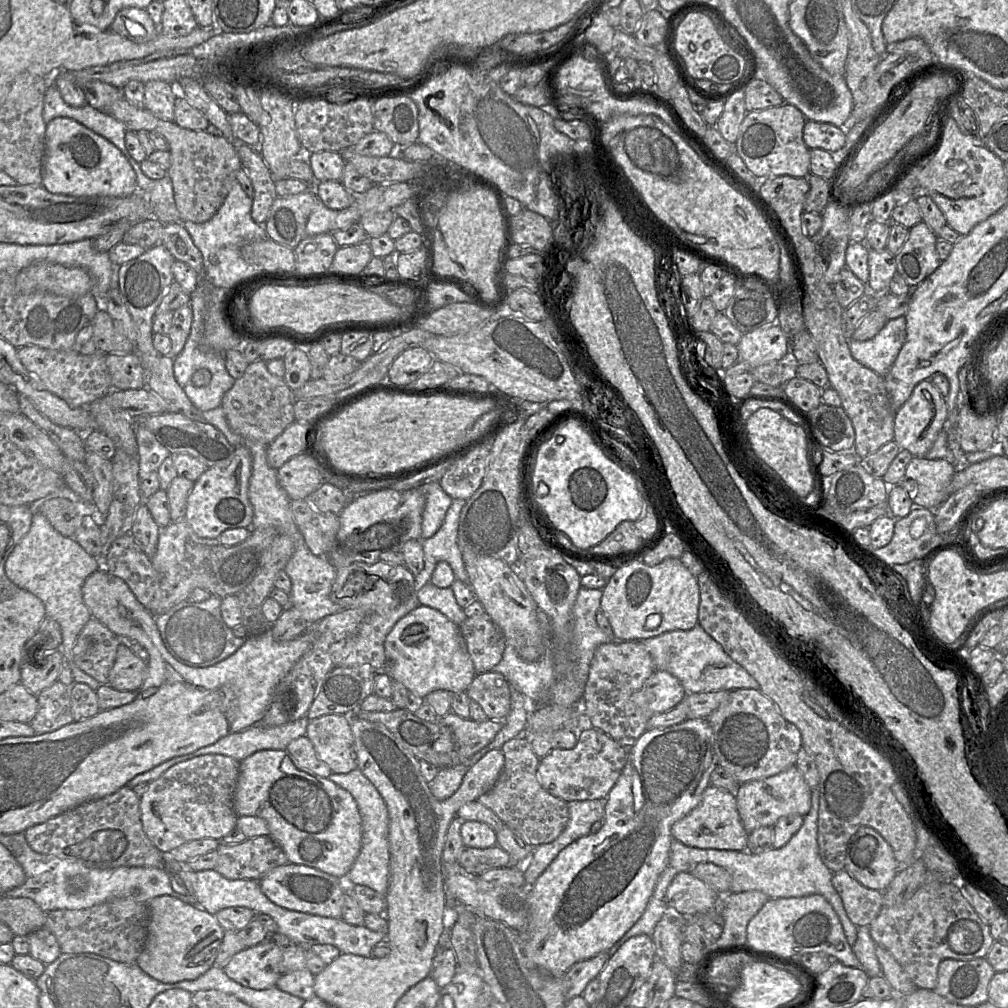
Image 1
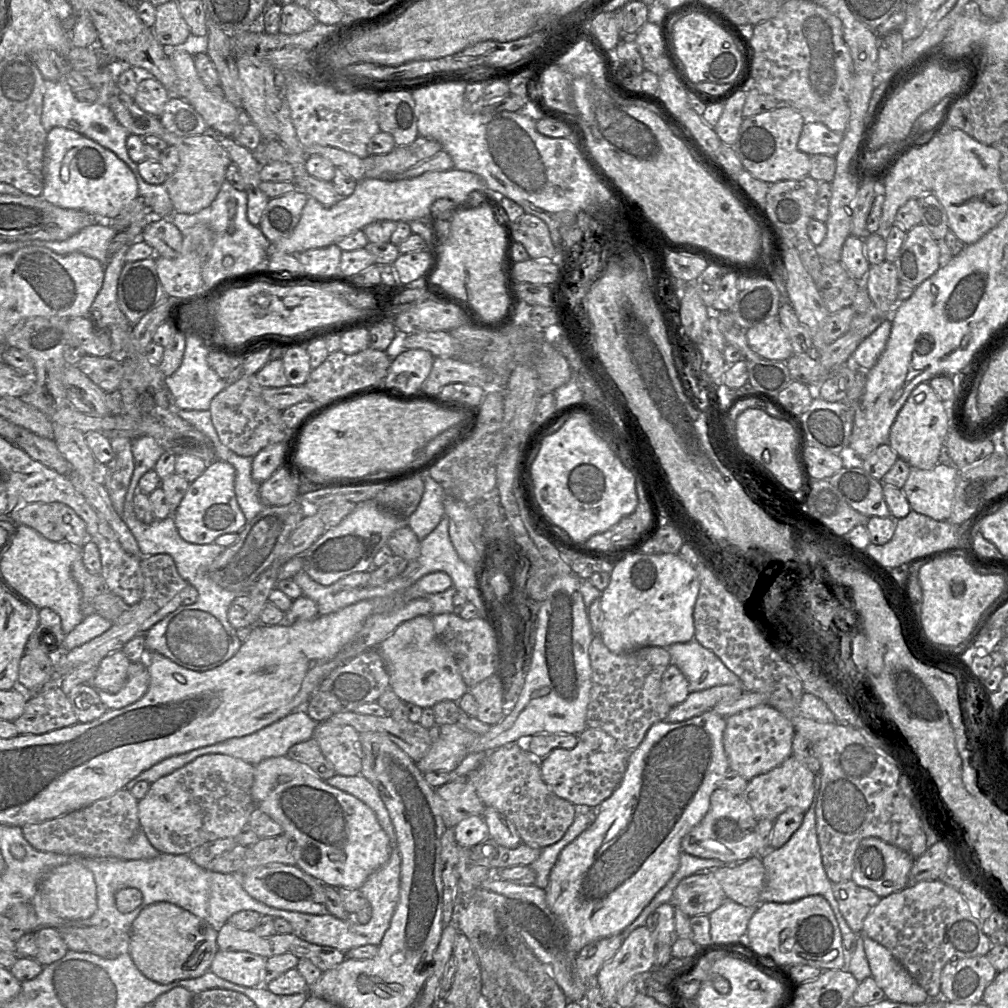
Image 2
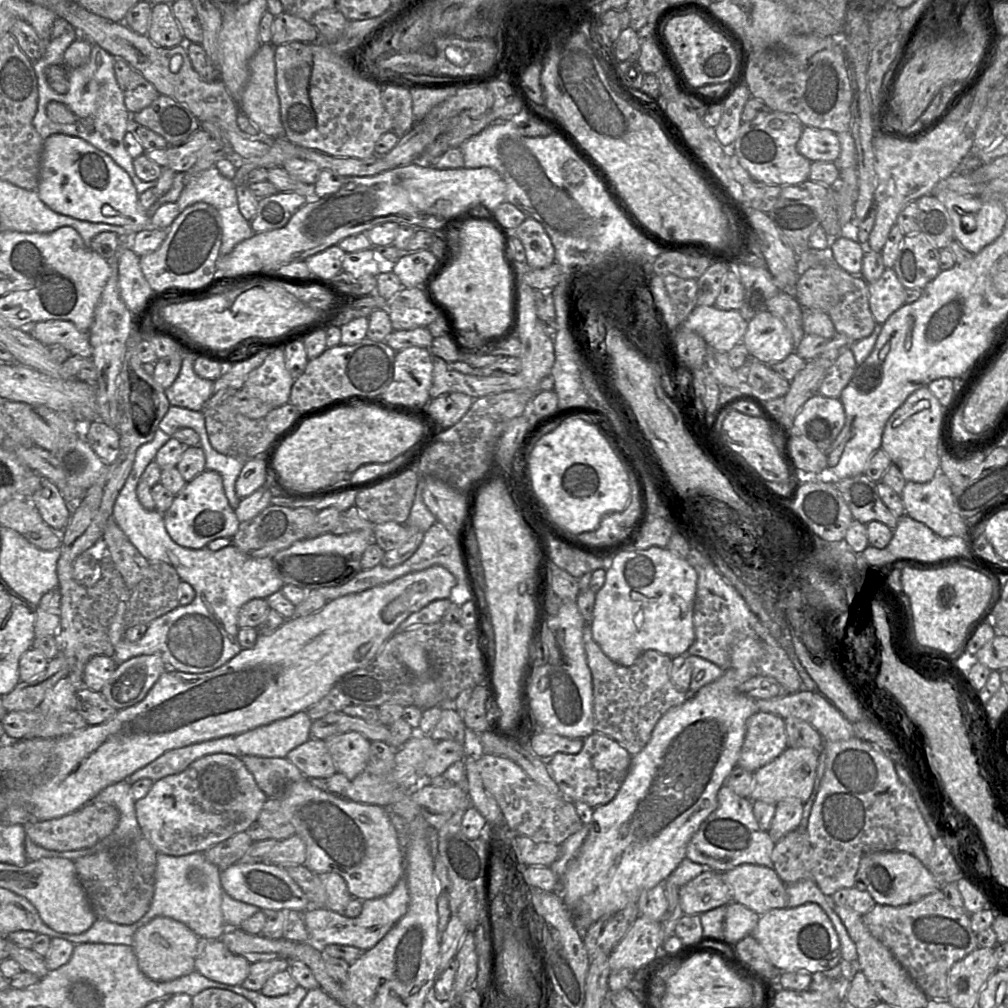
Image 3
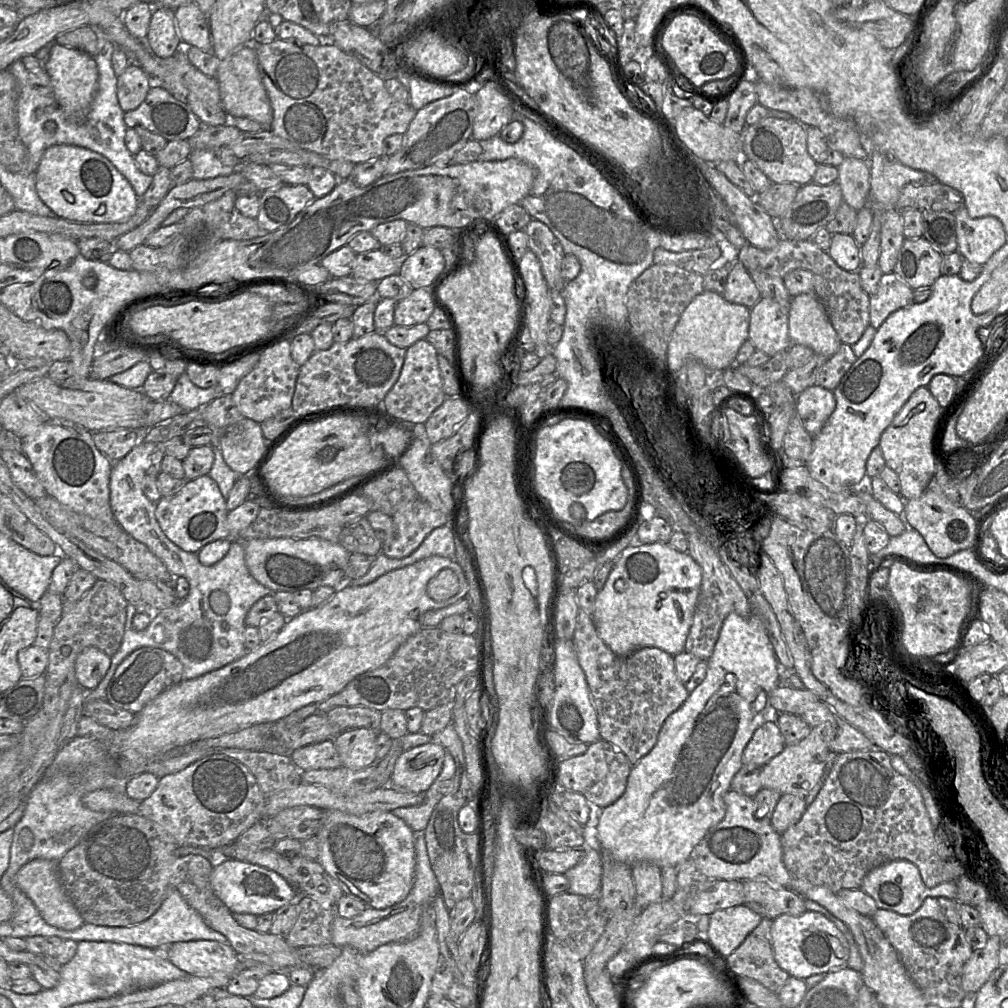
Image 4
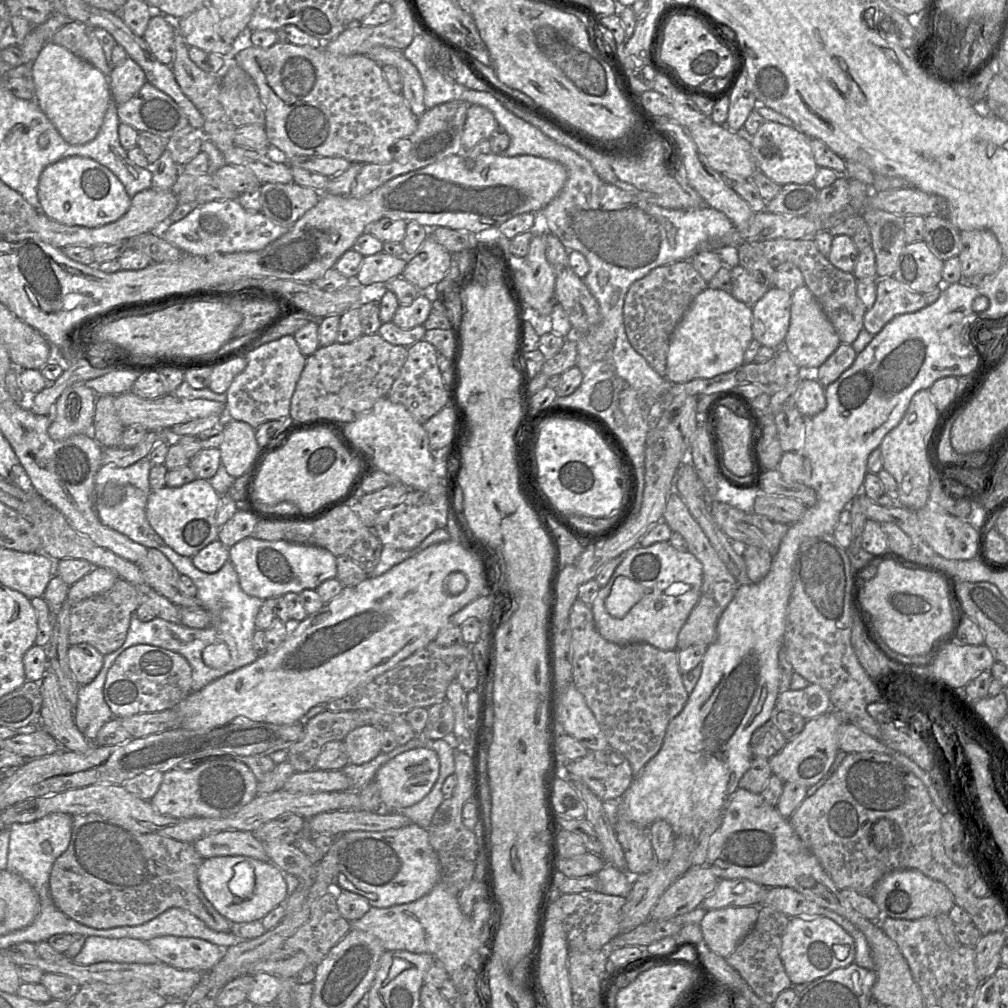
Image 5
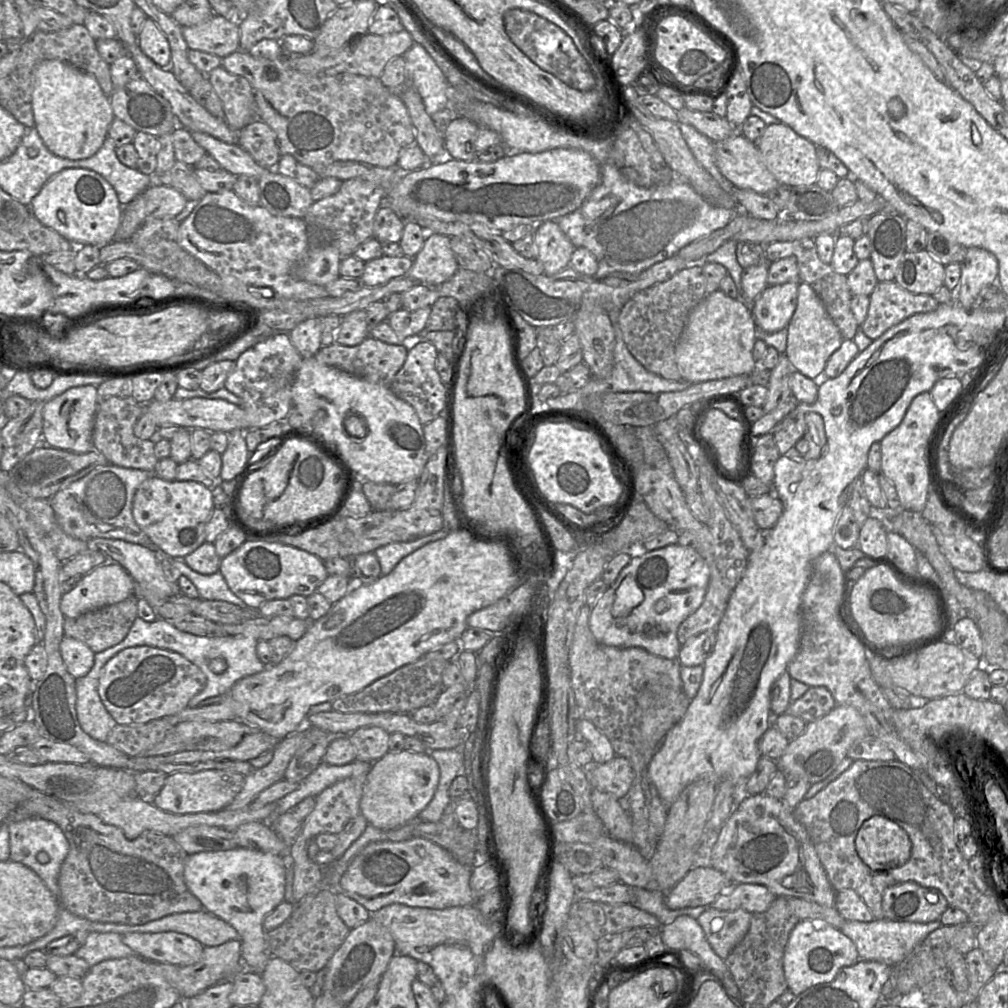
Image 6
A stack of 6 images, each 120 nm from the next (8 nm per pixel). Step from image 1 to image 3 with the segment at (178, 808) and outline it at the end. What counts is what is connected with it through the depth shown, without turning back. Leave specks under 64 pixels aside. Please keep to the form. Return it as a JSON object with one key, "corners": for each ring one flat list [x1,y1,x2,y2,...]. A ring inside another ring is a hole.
{"corners":[[226,753,203,756,184,771,157,780,143,798,135,802,136,818,143,836,159,854,183,856,205,852,210,847,245,831,257,821,267,796,240,758]]}

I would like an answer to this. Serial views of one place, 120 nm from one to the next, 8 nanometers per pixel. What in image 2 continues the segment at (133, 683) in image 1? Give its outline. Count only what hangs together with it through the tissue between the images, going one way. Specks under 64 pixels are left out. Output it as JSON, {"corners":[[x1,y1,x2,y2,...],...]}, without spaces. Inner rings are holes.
{"corners":[[121,650,110,653,97,665,91,685,97,690,108,693,118,692,127,679,130,663,130,660]]}

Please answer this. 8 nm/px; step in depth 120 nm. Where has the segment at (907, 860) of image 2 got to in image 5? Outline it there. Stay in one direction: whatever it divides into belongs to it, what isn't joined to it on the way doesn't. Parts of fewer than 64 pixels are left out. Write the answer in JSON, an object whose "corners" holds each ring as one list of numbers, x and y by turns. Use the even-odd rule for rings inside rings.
{"corners":[[917,869,894,870,884,875,873,890,873,900,881,916,906,920,948,914,955,905,953,895,945,884,927,877]]}

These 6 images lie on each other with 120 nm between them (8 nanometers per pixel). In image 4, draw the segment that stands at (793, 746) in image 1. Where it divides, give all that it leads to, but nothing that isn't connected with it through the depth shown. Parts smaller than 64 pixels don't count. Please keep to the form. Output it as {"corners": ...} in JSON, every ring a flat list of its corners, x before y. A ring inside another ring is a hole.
{"corners":[[767,721,753,733,743,751,743,764,762,767,786,745,776,721]]}

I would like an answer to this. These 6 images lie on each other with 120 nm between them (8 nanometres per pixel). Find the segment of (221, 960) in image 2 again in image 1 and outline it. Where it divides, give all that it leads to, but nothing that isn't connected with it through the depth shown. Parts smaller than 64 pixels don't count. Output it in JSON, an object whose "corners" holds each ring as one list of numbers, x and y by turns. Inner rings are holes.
{"corners":[[270,938,231,957,223,970,245,987,263,990,274,987,280,974,283,949]]}

